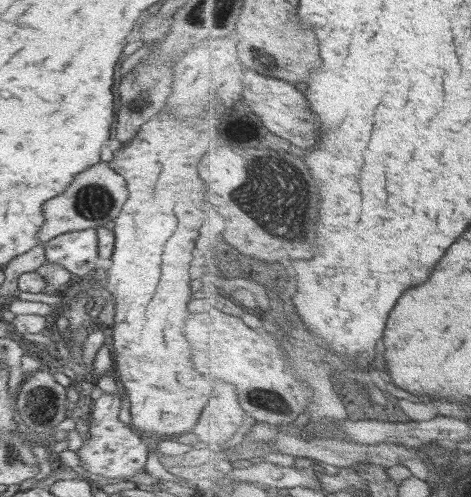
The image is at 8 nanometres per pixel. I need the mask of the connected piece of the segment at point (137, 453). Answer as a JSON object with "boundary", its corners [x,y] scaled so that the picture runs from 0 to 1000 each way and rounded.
{"boundary":[[[219,791],[200,805],[191,827],[191,881],[172,889],[172,901],[159,911],[168,918],[168,936],[197,954],[214,956],[238,968],[270,966],[293,946],[306,946],[314,905],[295,879],[276,871],[274,859],[248,841],[253,829],[253,797]]]}

